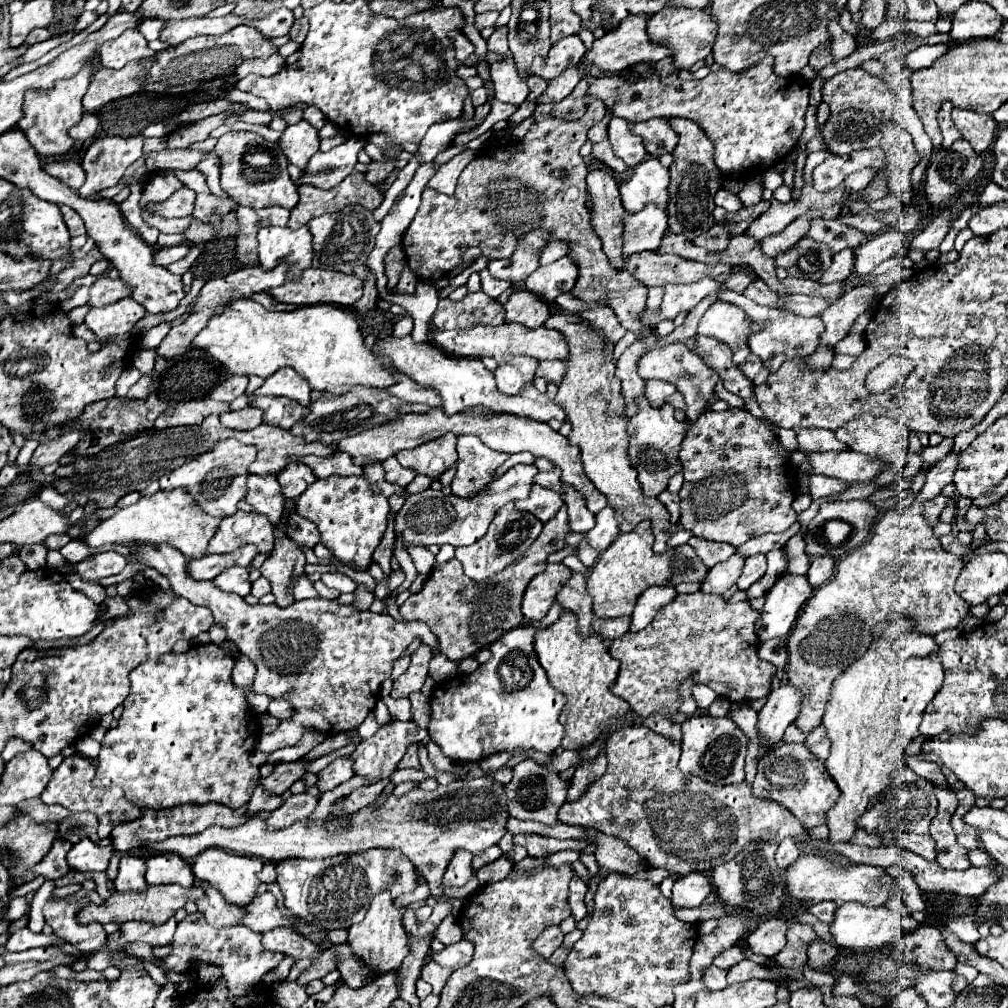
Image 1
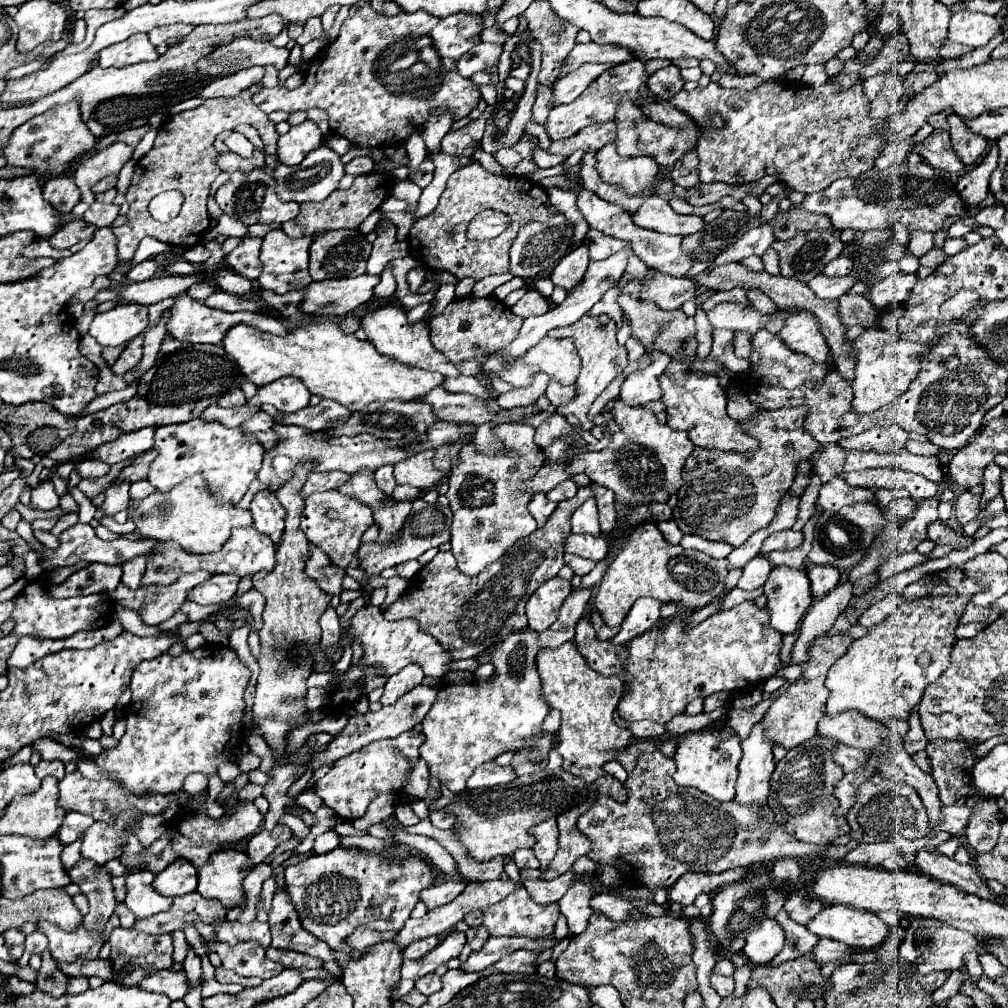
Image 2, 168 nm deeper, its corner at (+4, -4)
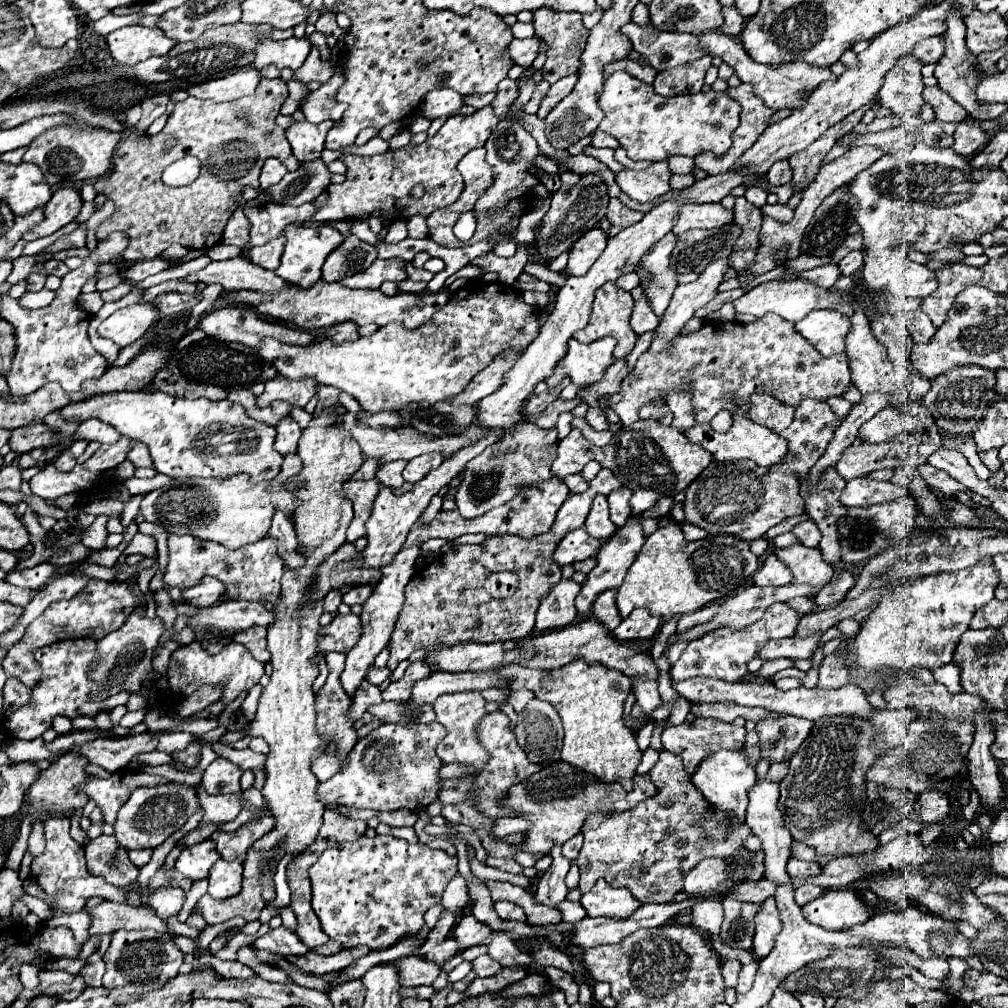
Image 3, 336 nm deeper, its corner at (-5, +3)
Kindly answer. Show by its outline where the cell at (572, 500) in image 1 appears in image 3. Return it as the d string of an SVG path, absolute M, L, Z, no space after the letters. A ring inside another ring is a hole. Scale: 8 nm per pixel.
M596 496L594 498L592 510L590 510L588 520L586 520L586 530L588 530L590 536L600 538L600 540L606 540L606 538L610 538L614 534L616 526L612 524L612 520L608 516L606 496Z

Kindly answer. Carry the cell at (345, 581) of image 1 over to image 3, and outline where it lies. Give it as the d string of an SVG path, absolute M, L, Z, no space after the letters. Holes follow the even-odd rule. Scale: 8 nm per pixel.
M356 584L356 586L352 586L350 592L346 592L346 594L342 596L342 602L348 604L348 606L364 604L366 598L370 596L370 592L372 592L372 586L368 586L368 584Z

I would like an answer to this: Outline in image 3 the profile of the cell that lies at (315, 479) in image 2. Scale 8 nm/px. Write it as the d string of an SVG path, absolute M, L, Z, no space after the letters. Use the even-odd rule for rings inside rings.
M368 458L368 460L362 464L362 468L352 476L352 480L374 480L378 468L380 468L380 460Z

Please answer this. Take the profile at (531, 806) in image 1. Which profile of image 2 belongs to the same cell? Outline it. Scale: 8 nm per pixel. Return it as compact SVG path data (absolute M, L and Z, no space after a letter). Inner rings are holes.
M545 819L537 825L533 825L529 829L529 835L535 837L535 845L533 845L533 853L535 857L541 861L541 869L545 869L555 851L557 851L557 837L559 837L559 831L557 831L557 819Z

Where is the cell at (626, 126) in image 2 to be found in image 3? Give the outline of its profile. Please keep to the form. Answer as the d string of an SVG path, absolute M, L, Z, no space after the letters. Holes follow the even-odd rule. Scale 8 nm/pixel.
M616 72L604 82L600 94L600 110L604 118L600 130L614 136L622 148L626 148L632 160L666 160L670 156L698 156L712 152L724 156L732 146L732 132L740 124L740 104L726 96L726 92L698 92L688 96L666 98L654 92L652 84L646 84L626 72Z

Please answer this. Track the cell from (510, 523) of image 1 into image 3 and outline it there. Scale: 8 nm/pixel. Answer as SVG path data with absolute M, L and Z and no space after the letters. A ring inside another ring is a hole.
M530 422L514 424L512 434L506 434L504 440L500 440L498 444L492 444L488 450L476 456L470 464L466 464L464 476L462 476L464 480L456 492L456 506L460 514L466 518L482 516L490 508L500 506L508 502L512 496L516 496L524 484L532 486L552 478L554 474L550 468L556 458L556 448L558 448L558 438L554 428L544 430ZM494 452L498 452L498 456L494 456Z

